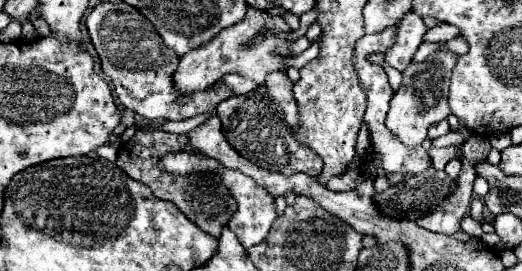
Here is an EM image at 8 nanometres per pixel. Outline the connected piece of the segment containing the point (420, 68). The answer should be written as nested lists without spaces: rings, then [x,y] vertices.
[[[442,48],[432,56],[428,56],[426,62],[410,64],[404,70],[402,86],[390,100],[390,110],[386,116],[386,126],[404,146],[410,148],[422,146],[422,142],[426,140],[428,126],[440,120],[448,120],[448,116],[452,114],[448,108],[448,86],[450,86],[450,74],[454,64],[456,64],[456,54]]]

